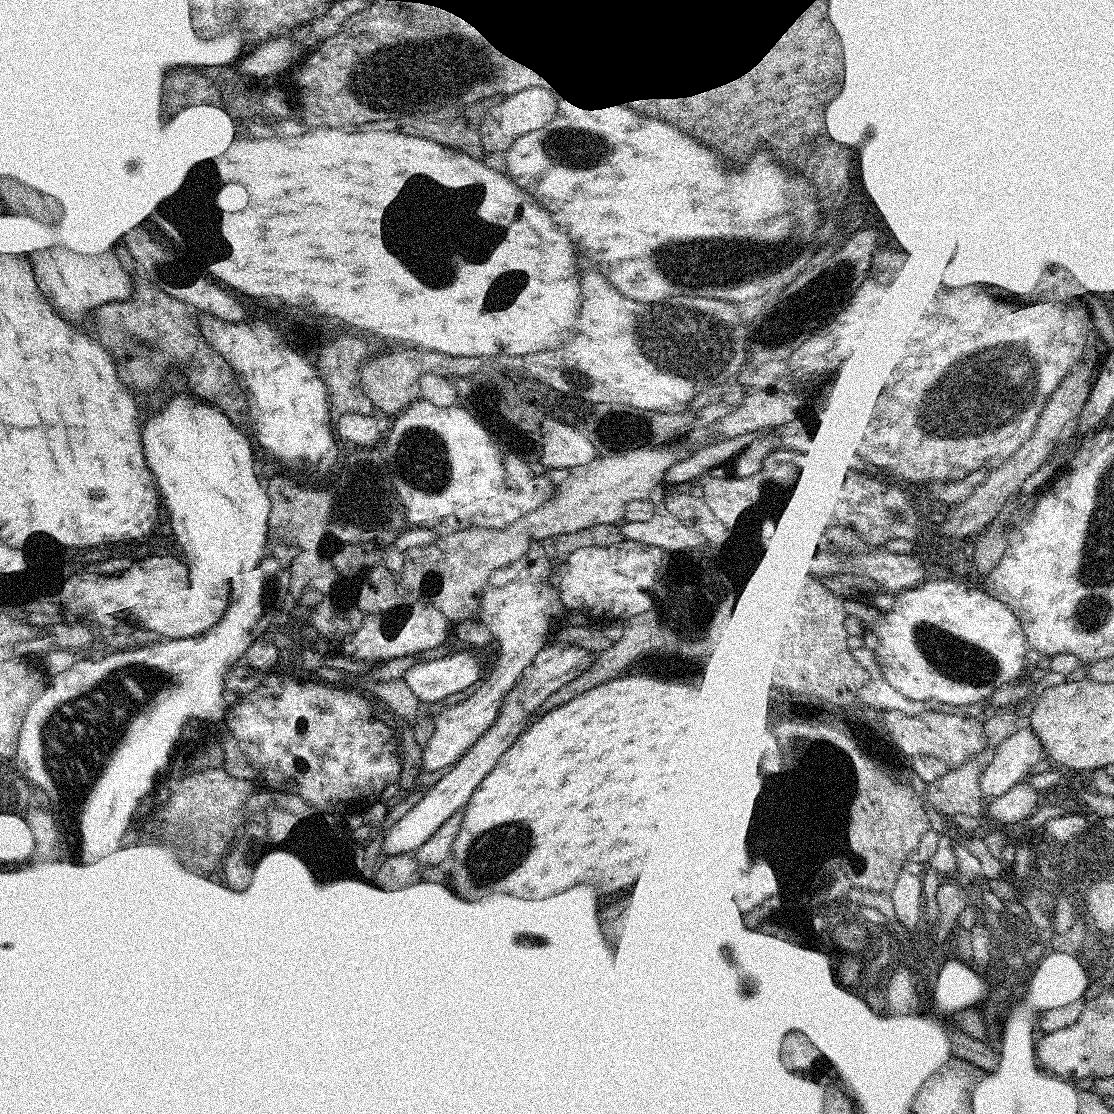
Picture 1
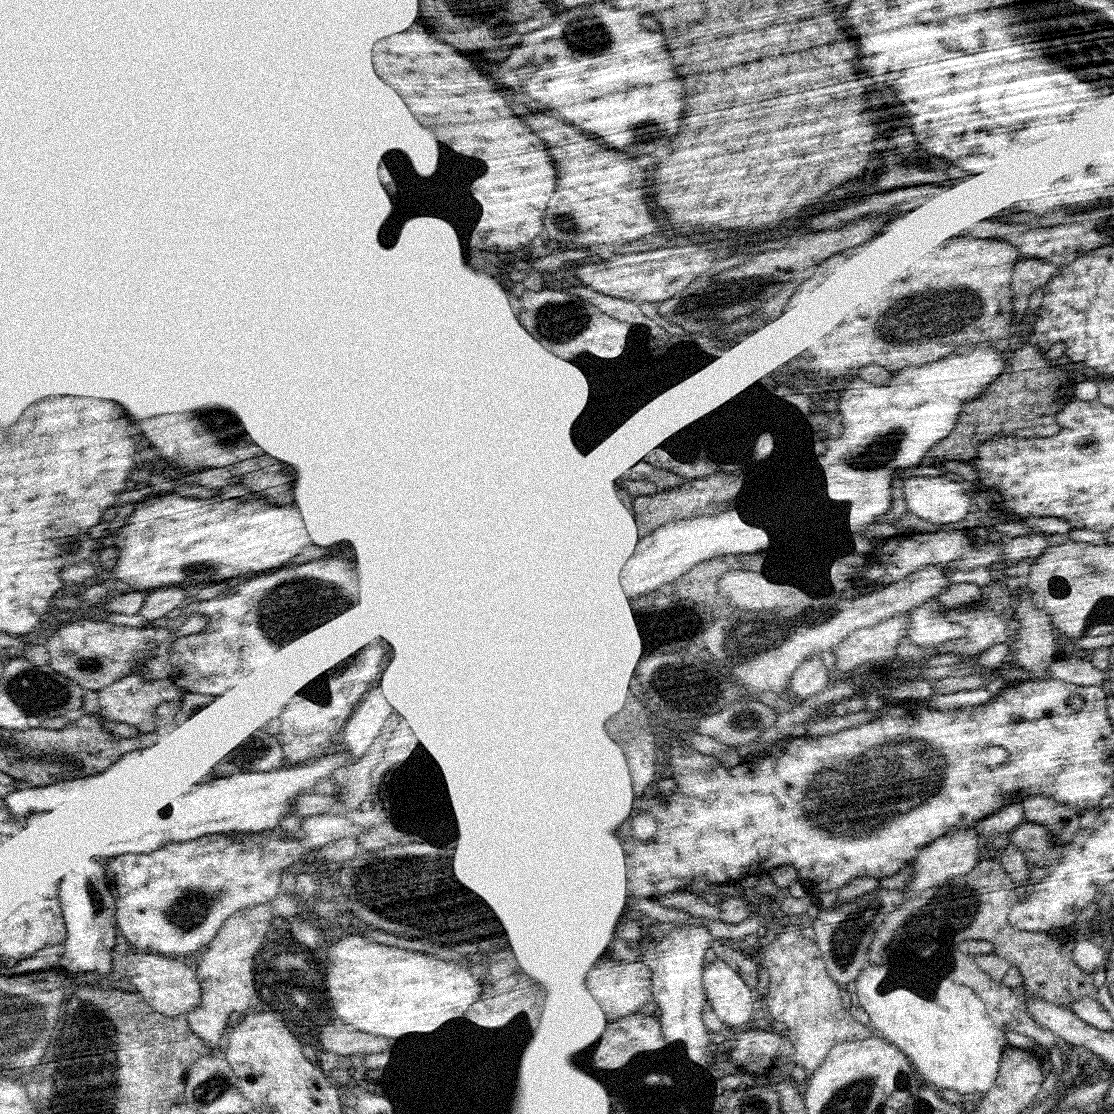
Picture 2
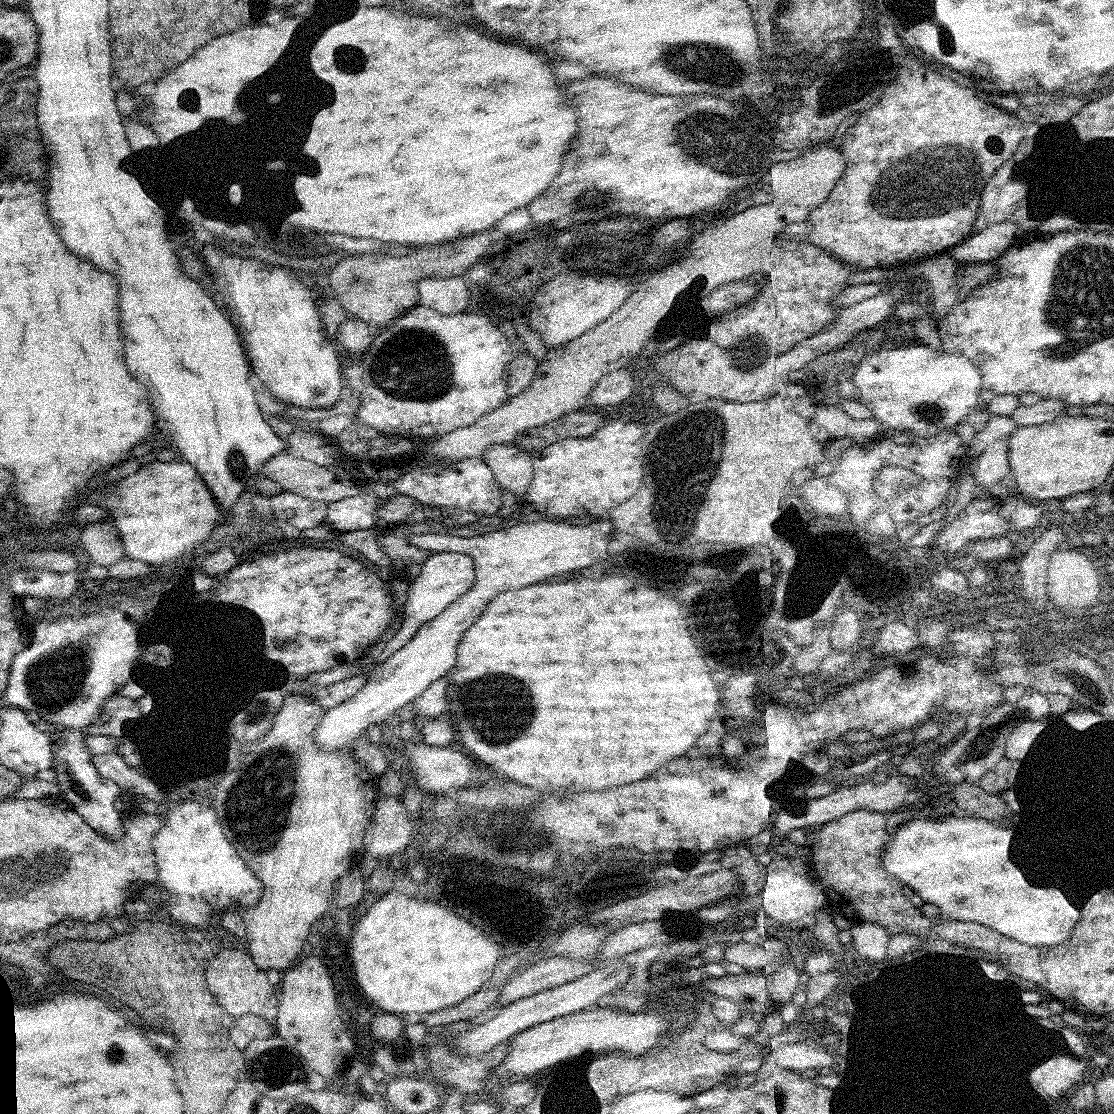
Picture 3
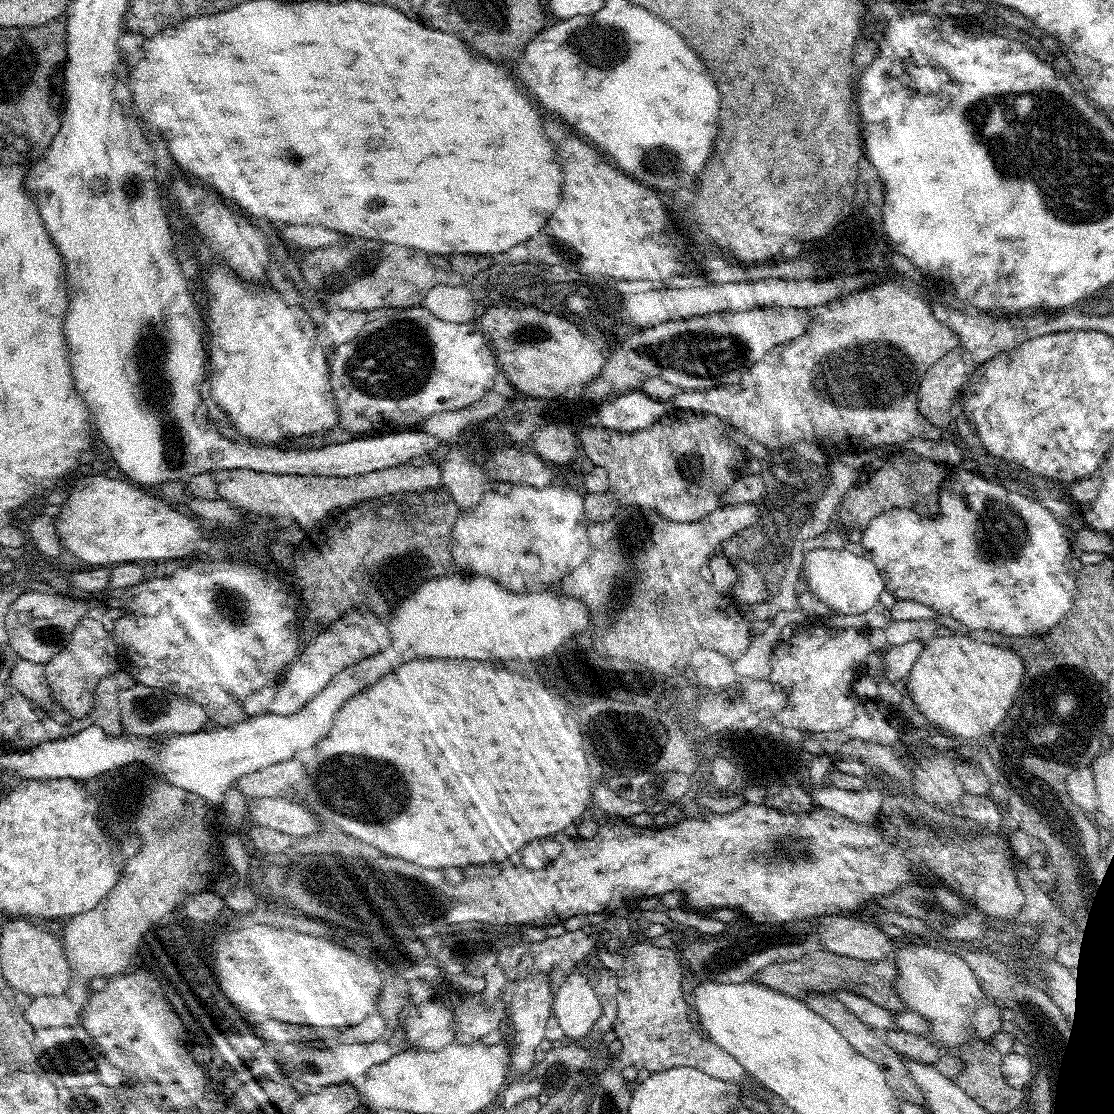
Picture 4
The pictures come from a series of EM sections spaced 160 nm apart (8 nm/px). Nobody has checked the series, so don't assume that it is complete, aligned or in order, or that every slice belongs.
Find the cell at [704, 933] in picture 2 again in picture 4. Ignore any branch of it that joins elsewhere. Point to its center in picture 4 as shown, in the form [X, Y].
[531, 1003]

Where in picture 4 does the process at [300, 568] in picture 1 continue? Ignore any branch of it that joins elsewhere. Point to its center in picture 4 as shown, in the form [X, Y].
[309, 499]

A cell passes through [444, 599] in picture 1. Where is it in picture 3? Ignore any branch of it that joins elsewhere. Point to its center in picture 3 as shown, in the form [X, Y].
[761, 239]

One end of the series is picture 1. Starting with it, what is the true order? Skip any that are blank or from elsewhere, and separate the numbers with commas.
1, 3, 4, 2

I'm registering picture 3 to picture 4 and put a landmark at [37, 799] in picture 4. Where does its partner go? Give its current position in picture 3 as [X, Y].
[182, 823]

